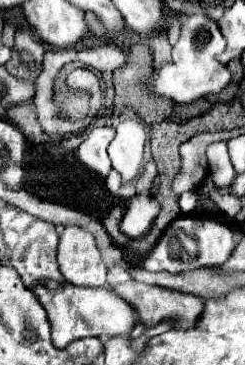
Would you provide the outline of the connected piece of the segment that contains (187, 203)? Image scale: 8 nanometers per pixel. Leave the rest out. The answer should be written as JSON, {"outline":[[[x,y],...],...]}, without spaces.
{"outline":[[[195,190],[185,192],[185,194],[179,198],[179,206],[181,206],[181,212],[183,212],[183,214],[193,212],[195,204],[197,204],[197,192],[195,192]]]}

